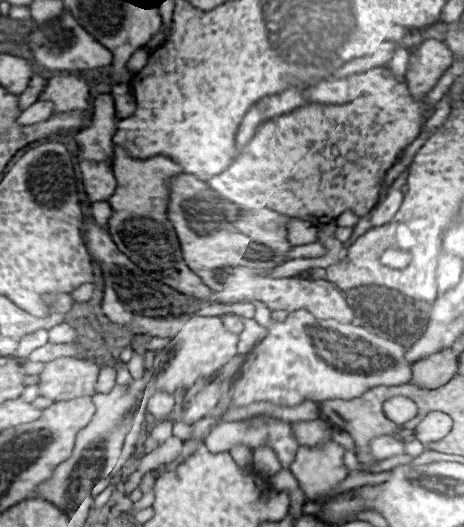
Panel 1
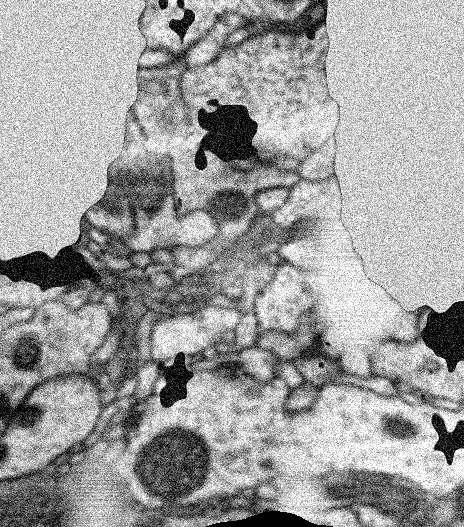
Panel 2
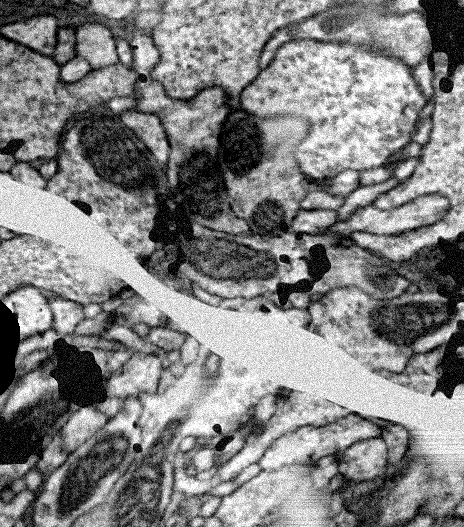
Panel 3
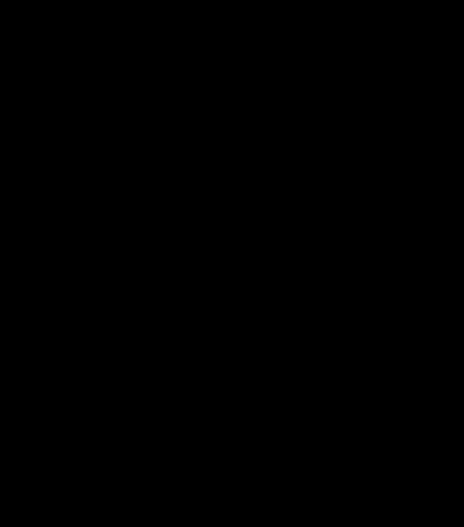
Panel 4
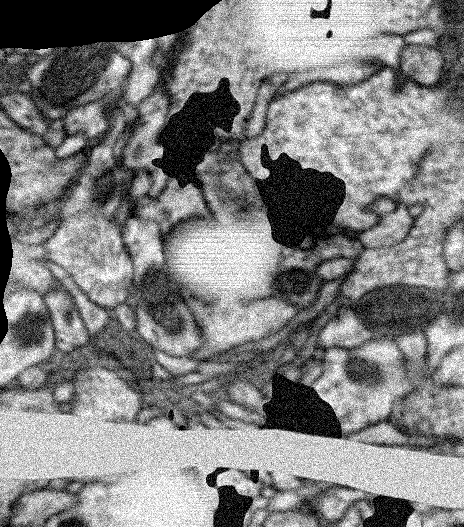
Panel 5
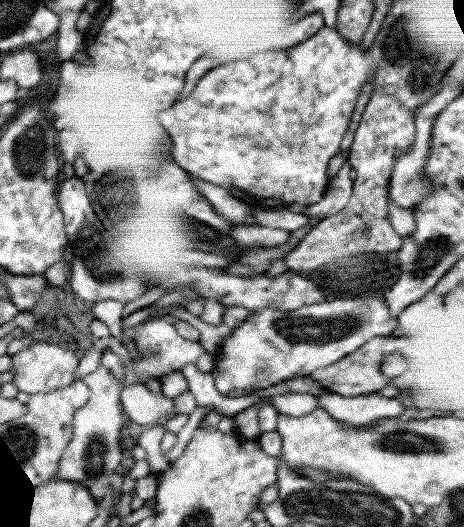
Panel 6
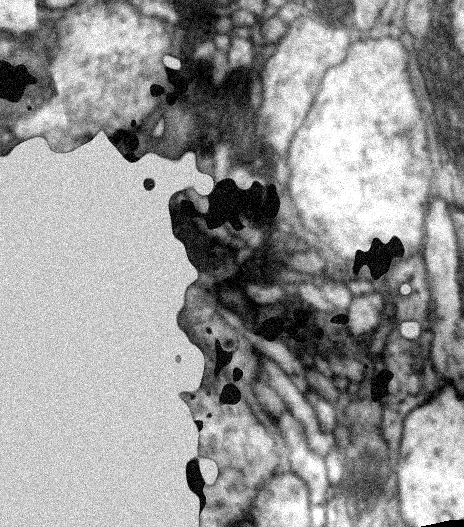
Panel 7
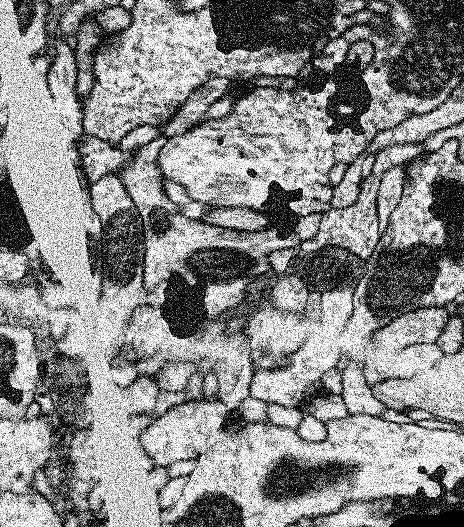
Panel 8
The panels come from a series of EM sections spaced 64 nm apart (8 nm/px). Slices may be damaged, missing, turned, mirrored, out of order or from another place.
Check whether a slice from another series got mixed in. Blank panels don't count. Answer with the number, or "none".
7

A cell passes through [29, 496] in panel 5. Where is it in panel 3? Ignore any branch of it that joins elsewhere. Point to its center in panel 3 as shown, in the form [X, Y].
[80, 426]

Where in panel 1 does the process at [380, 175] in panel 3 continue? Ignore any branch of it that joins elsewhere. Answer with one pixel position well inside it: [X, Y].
[346, 220]

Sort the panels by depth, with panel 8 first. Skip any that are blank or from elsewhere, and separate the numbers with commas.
8, 2, 5, 6, 1, 3

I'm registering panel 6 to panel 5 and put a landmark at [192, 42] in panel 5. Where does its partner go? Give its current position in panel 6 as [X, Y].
[115, 16]

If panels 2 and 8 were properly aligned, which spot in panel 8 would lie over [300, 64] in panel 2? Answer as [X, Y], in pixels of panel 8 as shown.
[315, 122]

